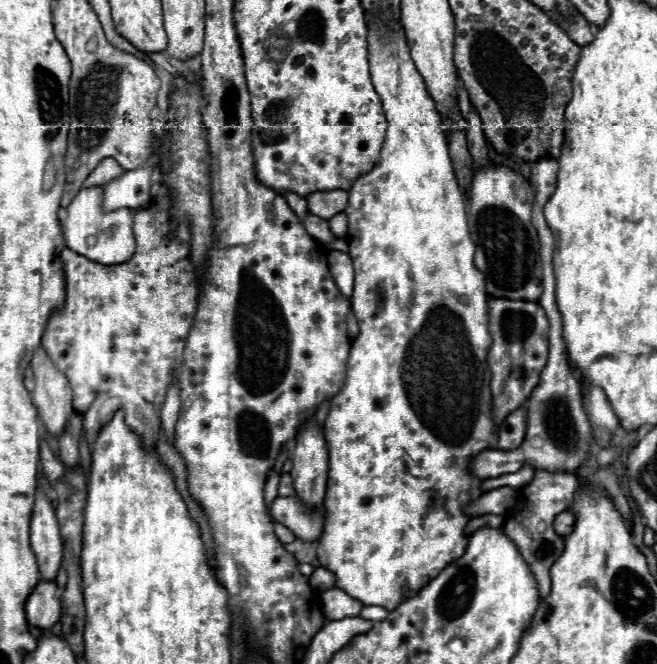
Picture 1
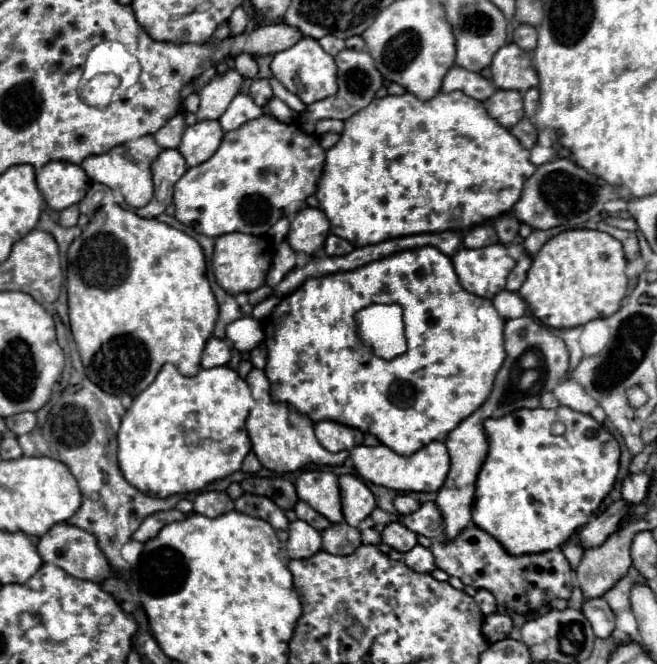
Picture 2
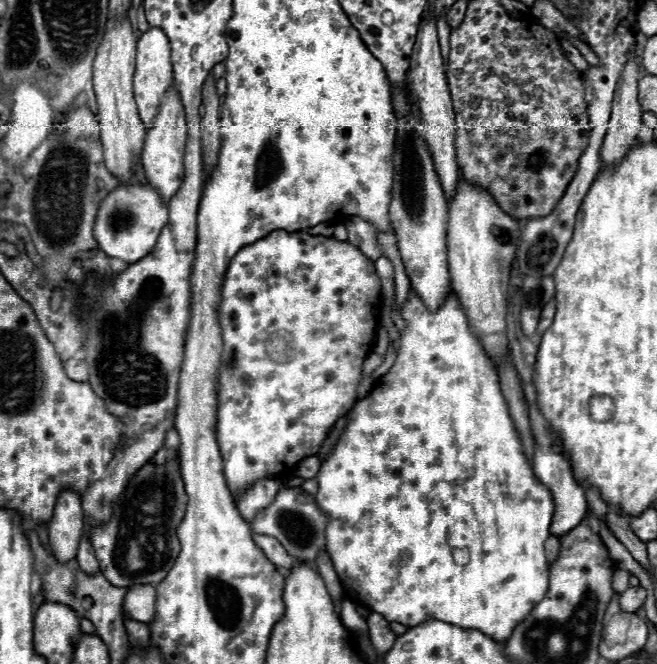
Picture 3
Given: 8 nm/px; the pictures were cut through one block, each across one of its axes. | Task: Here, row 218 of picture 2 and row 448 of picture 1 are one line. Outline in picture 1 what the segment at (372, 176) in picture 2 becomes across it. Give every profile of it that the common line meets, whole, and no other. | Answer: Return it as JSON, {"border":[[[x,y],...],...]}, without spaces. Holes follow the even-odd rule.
{"border":[[[380,10],[372,18],[368,18],[368,50],[370,50],[370,72],[376,92],[382,98],[384,114],[388,118],[388,132],[386,140],[380,152],[380,162],[366,174],[358,176],[348,190],[348,248],[354,262],[354,294],[350,298],[356,320],[358,320],[358,336],[352,340],[348,364],[346,364],[346,380],[340,392],[330,402],[330,412],[324,422],[324,434],[328,440],[328,452],[330,452],[330,470],[328,470],[328,488],[324,498],[324,510],[326,510],[326,524],[324,524],[324,538],[320,538],[318,544],[318,560],[320,566],[334,572],[336,576],[336,588],[348,592],[350,596],[358,598],[366,606],[384,606],[386,610],[394,610],[400,602],[404,602],[408,596],[406,592],[418,592],[422,590],[444,566],[448,566],[452,560],[460,558],[464,554],[468,536],[464,536],[464,526],[470,520],[470,516],[462,514],[462,508],[476,500],[482,492],[478,490],[480,480],[472,478],[468,474],[468,458],[476,456],[482,450],[496,448],[496,426],[492,422],[492,394],[490,394],[490,370],[486,362],[488,346],[492,344],[492,338],[488,334],[488,312],[486,312],[486,300],[488,294],[484,290],[484,274],[474,266],[474,242],[468,232],[466,224],[466,208],[464,208],[464,192],[458,186],[458,180],[454,176],[452,160],[448,156],[448,142],[446,134],[442,130],[442,120],[436,110],[436,104],[432,96],[426,90],[426,82],[416,70],[410,48],[406,44],[406,32],[404,26],[394,18],[392,10]]]}

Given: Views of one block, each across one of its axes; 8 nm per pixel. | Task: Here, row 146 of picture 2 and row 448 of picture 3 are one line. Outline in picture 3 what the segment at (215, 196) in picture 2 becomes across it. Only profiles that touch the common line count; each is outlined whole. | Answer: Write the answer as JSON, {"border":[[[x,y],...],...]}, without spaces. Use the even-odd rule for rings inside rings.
{"border":[[[274,230],[268,236],[256,240],[254,244],[244,246],[228,264],[222,282],[222,302],[218,308],[218,318],[222,326],[222,358],[218,370],[218,414],[216,414],[216,440],[224,462],[224,478],[226,486],[234,500],[242,496],[252,484],[260,482],[262,478],[278,478],[286,474],[284,470],[292,470],[300,460],[308,456],[318,456],[322,442],[328,438],[332,426],[348,414],[348,410],[356,402],[356,388],[362,378],[362,362],[372,348],[372,336],[378,324],[378,310],[380,304],[380,280],[374,270],[374,262],[364,258],[360,250],[356,250],[350,242],[338,242],[336,238],[326,236],[310,236],[306,232],[286,232]]]}

